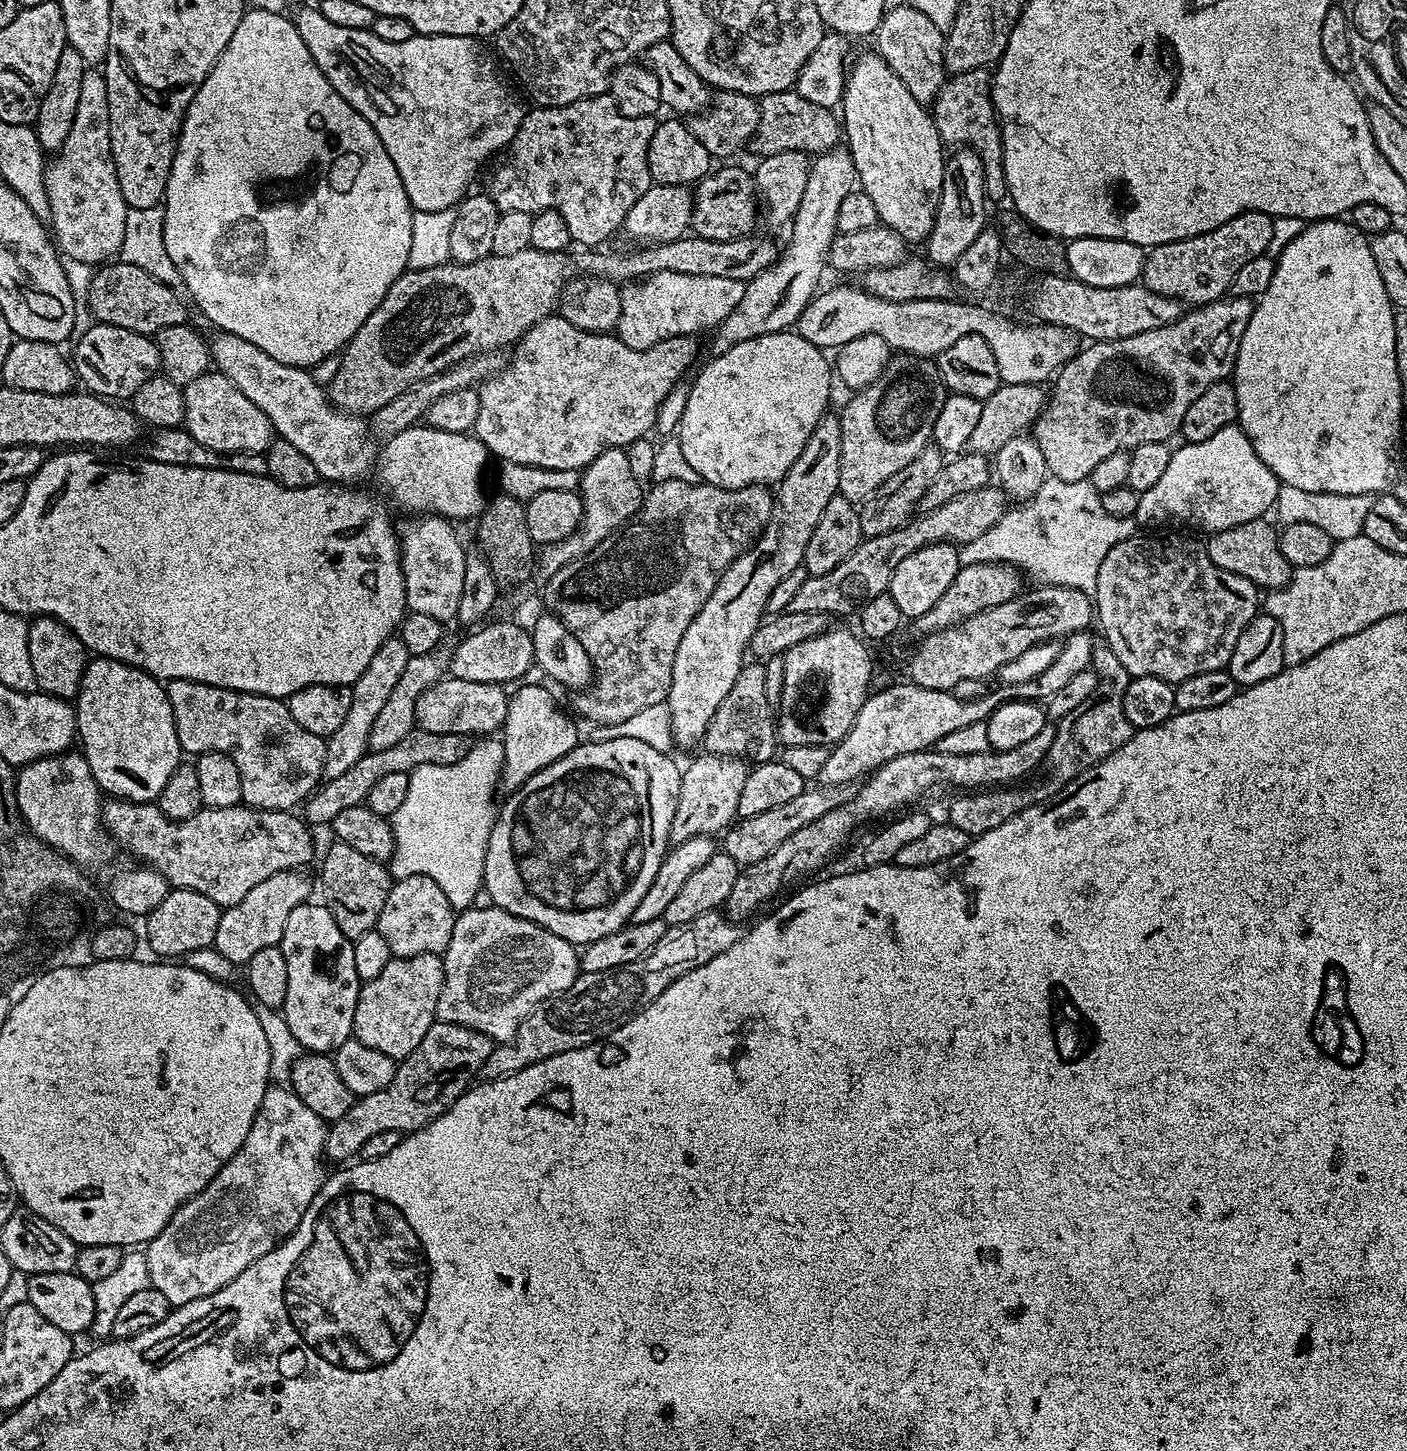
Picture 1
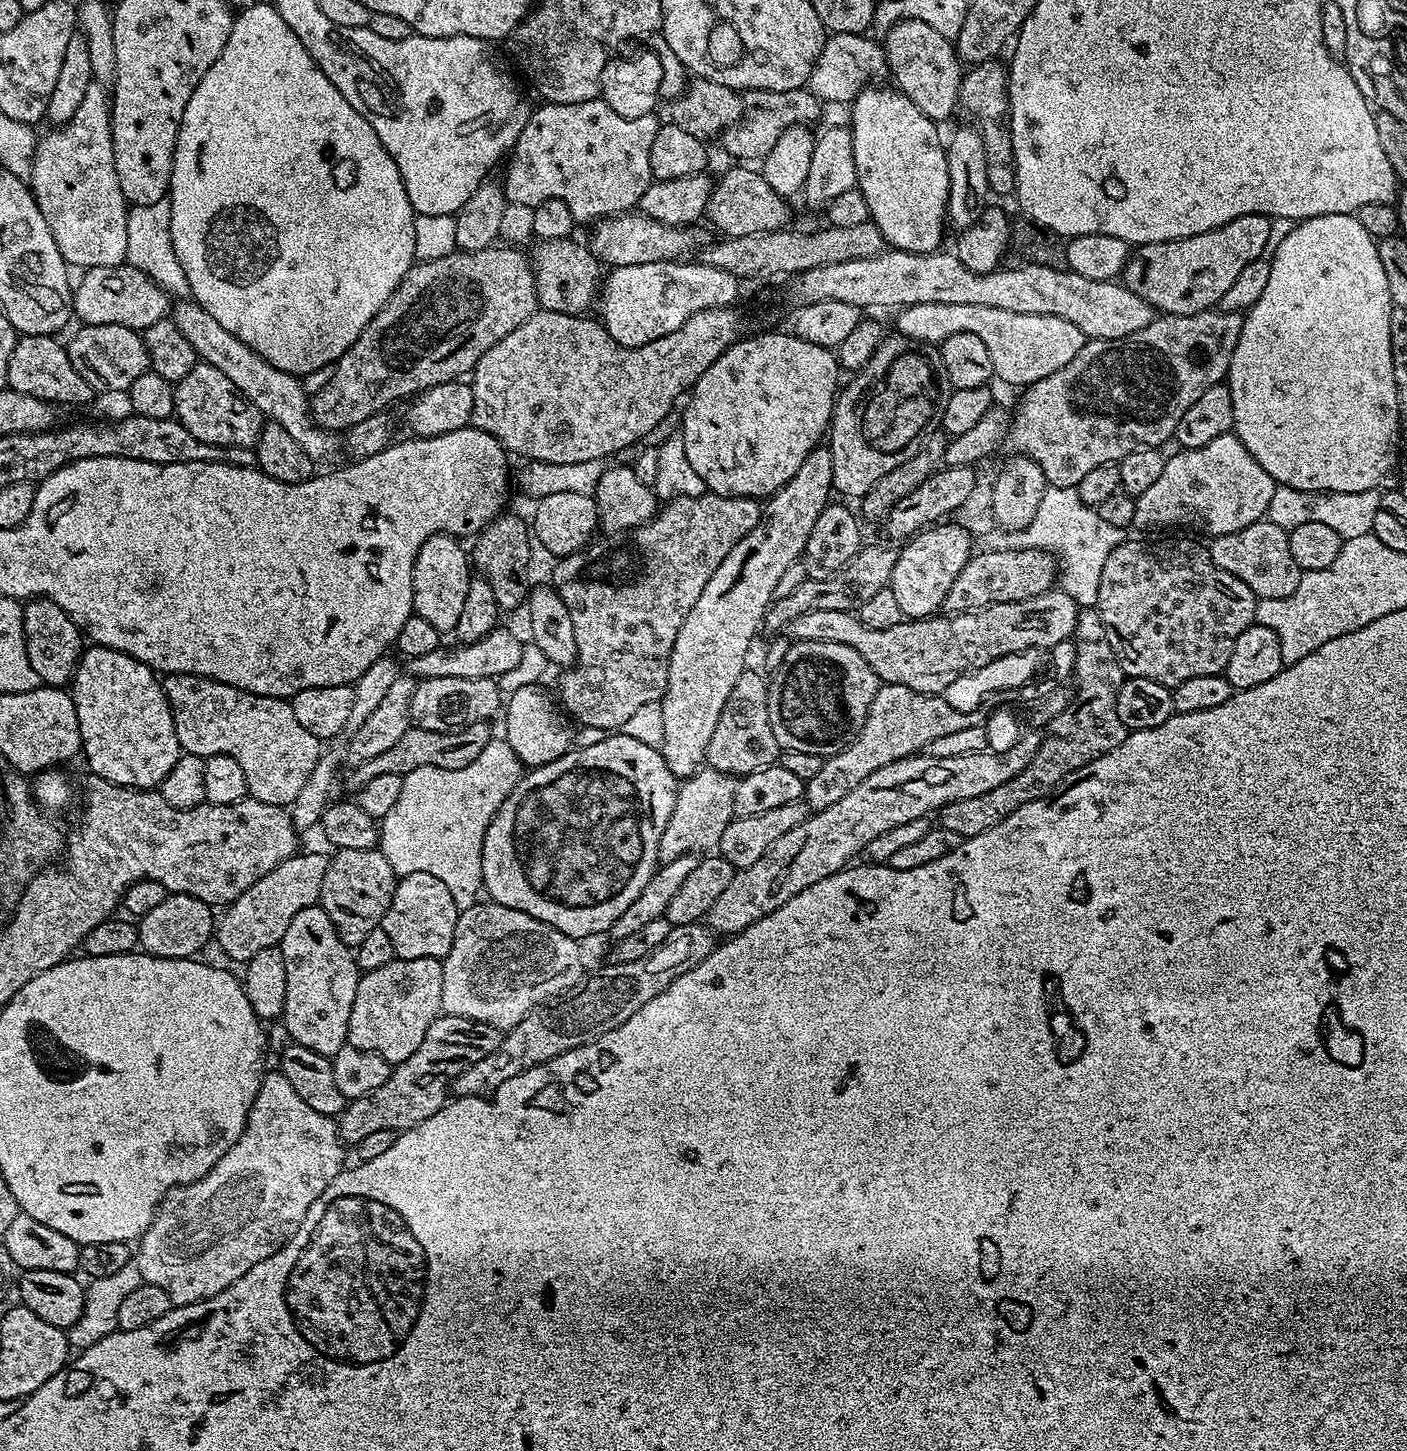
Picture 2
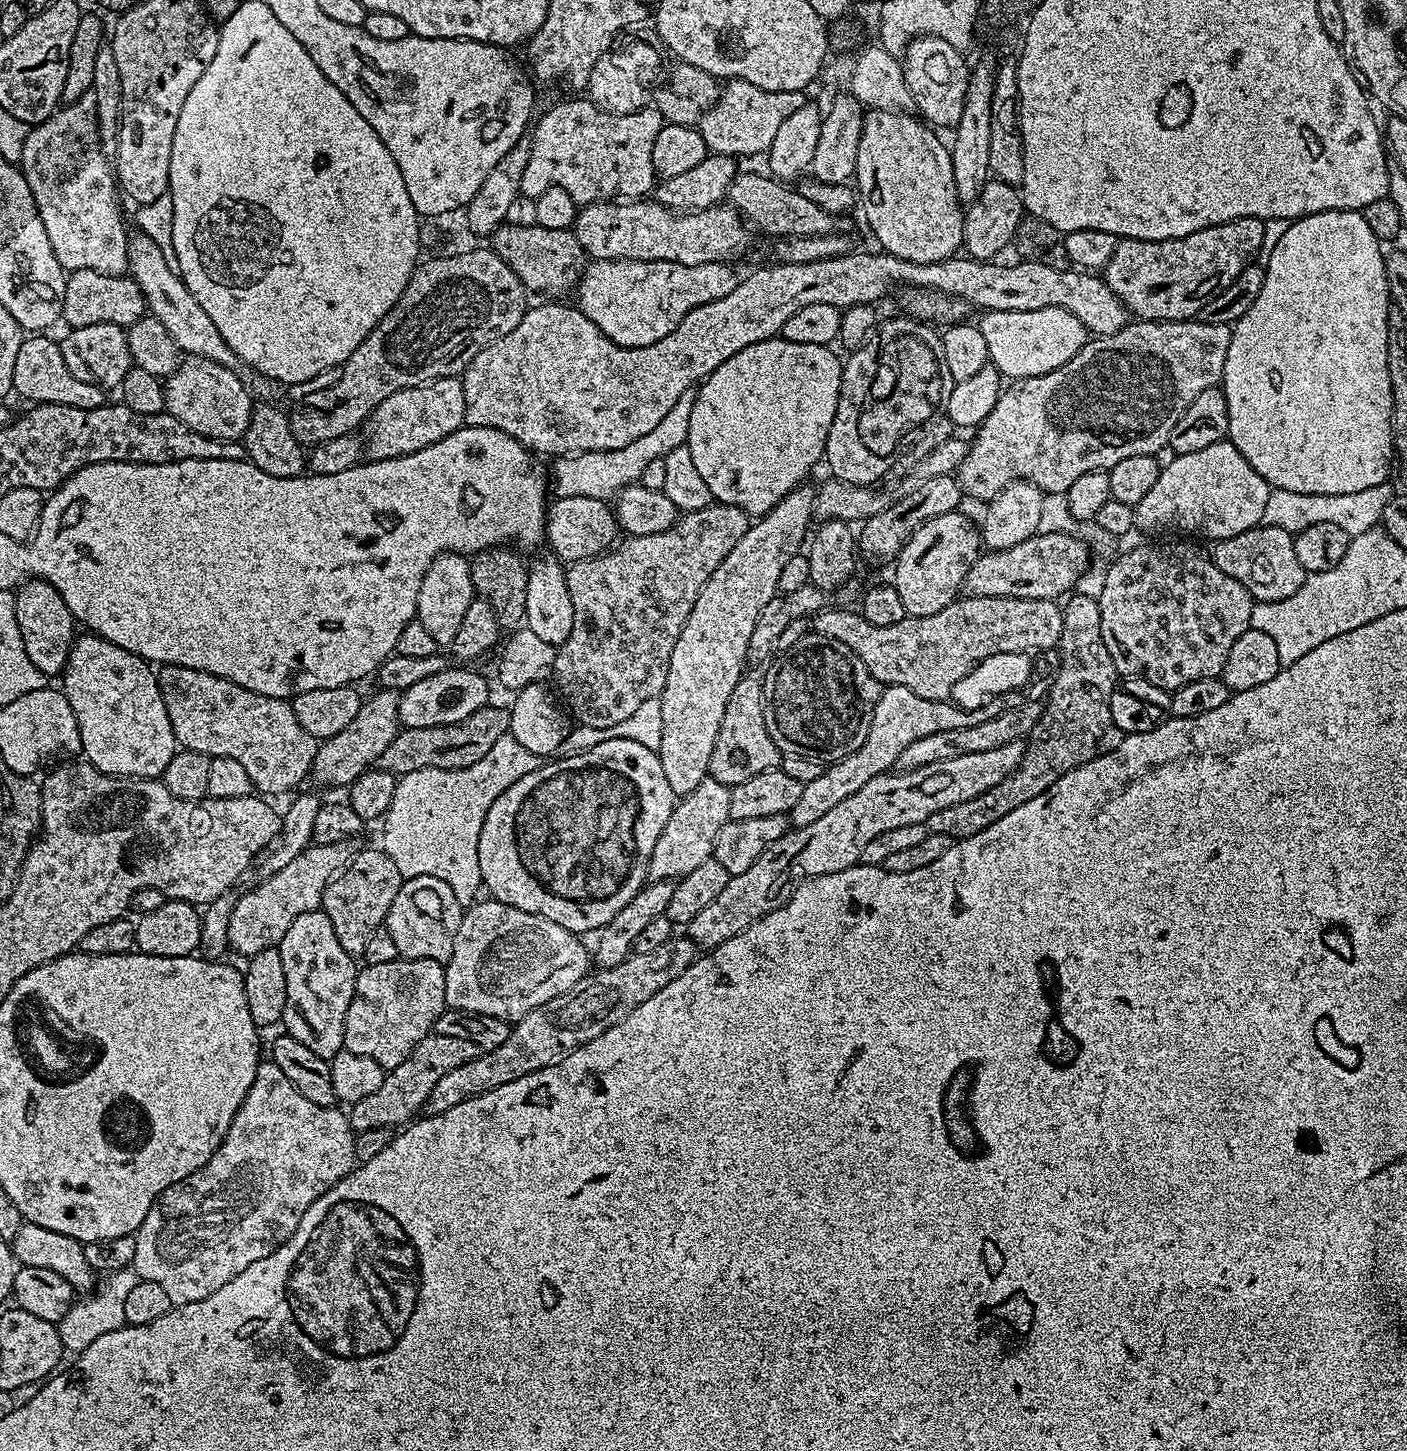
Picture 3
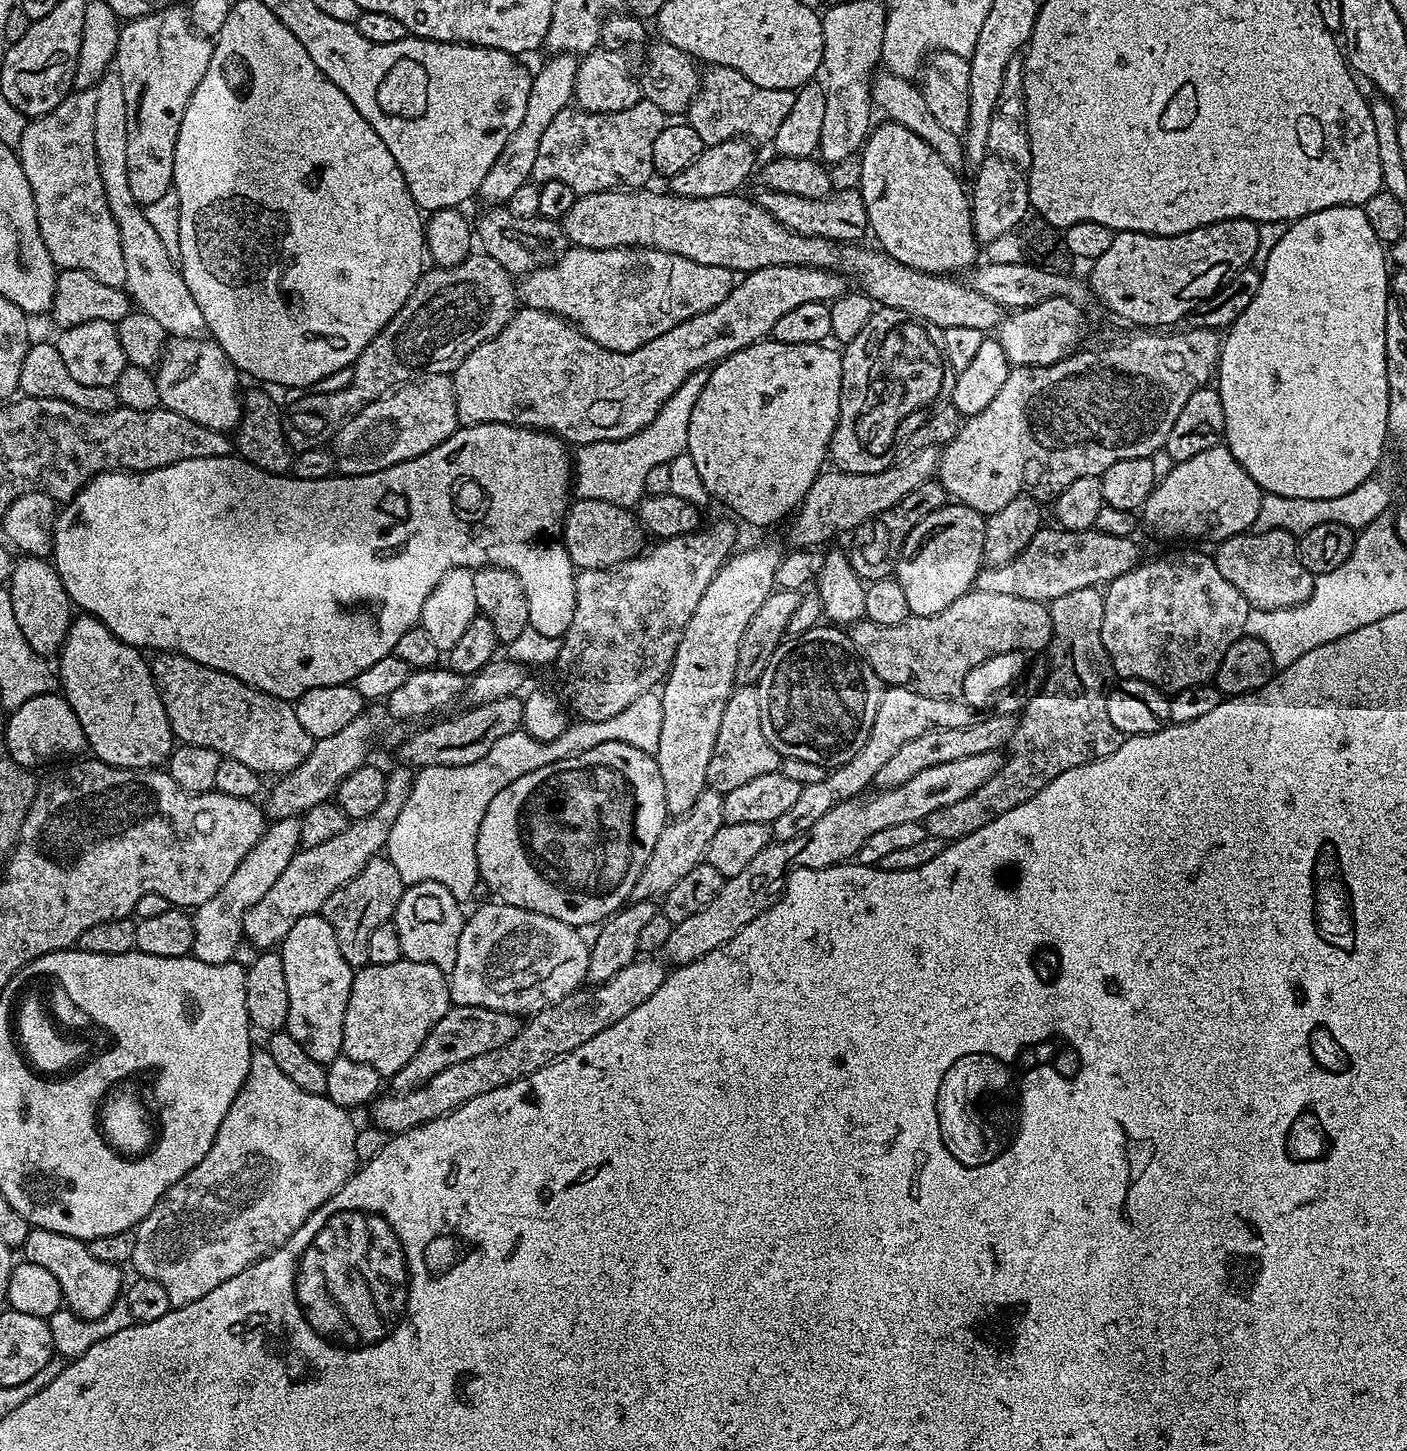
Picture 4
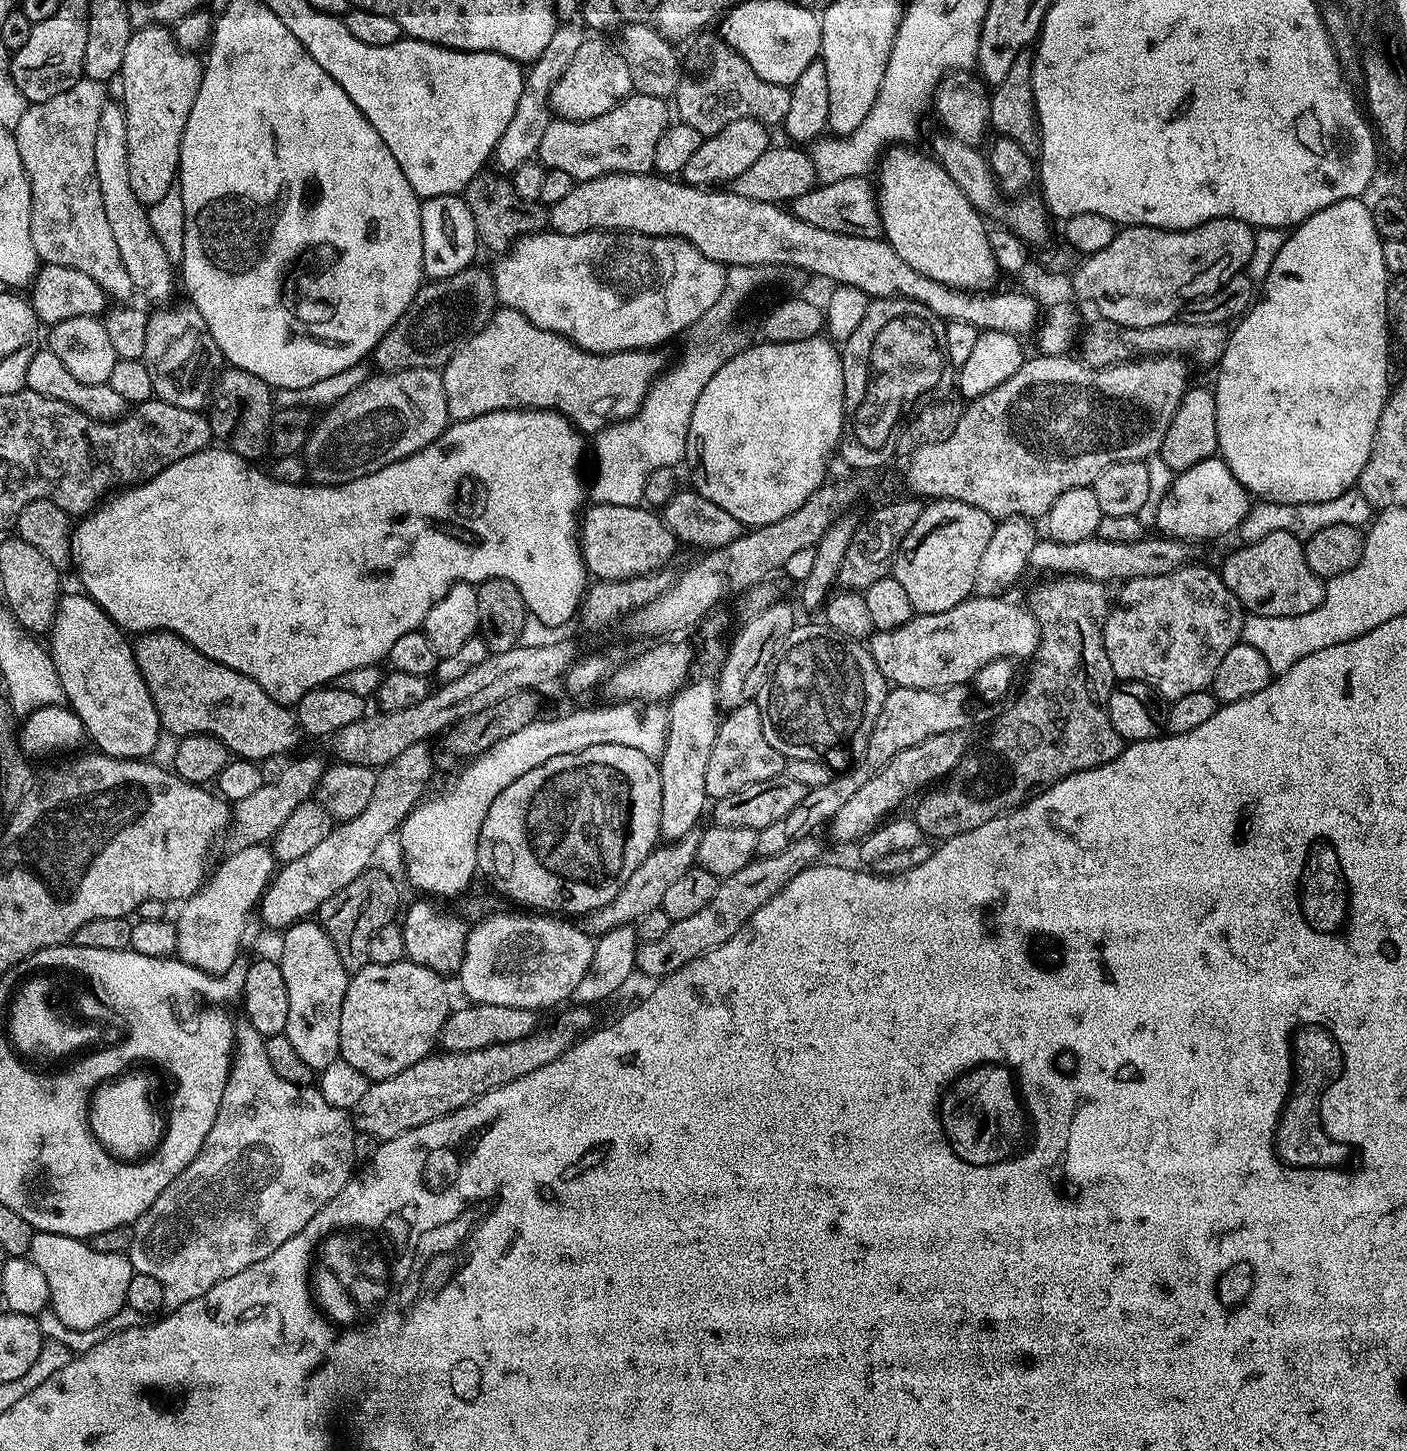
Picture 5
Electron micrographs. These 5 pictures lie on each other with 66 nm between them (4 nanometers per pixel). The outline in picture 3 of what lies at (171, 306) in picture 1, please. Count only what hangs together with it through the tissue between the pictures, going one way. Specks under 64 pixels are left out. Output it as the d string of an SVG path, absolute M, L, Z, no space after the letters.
M78 270L68 272L66 276L66 294L64 295L63 323L69 329L95 324L113 324L127 330L146 314L144 295L138 282L131 275L107 276L98 274L98 270Z

